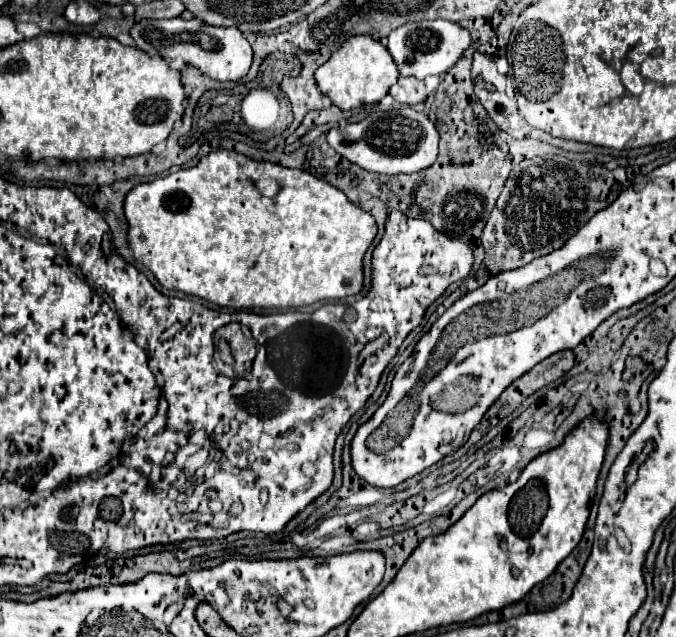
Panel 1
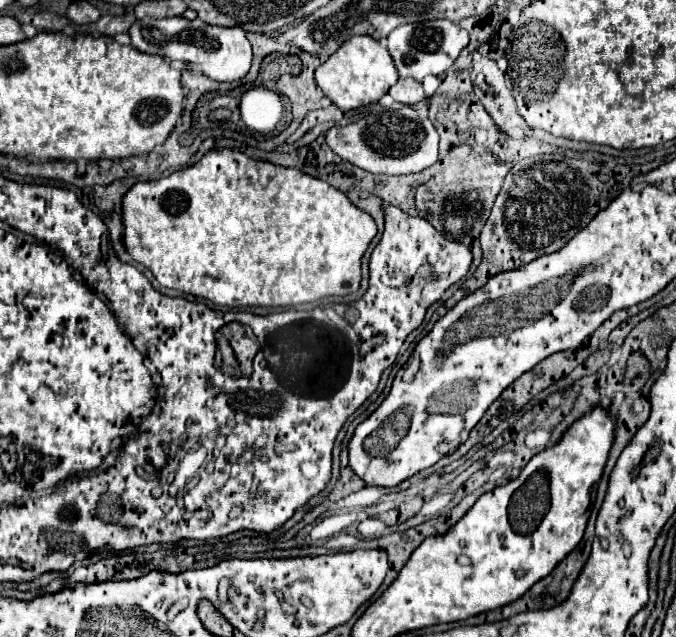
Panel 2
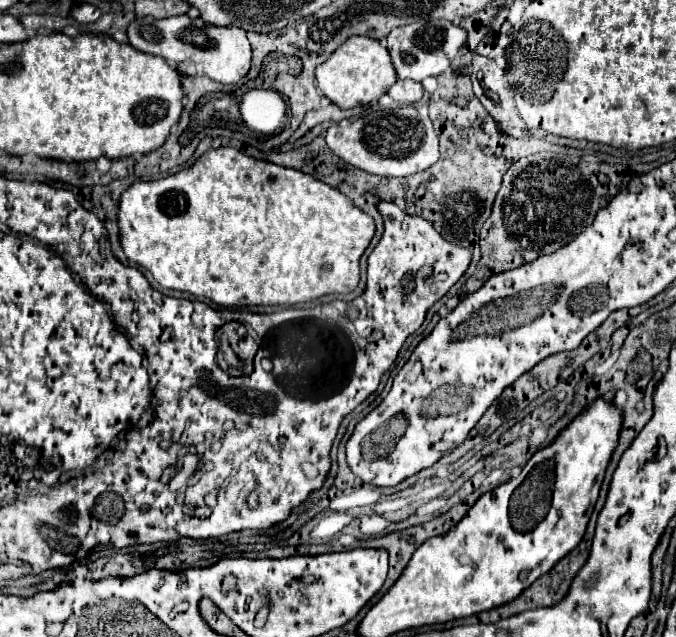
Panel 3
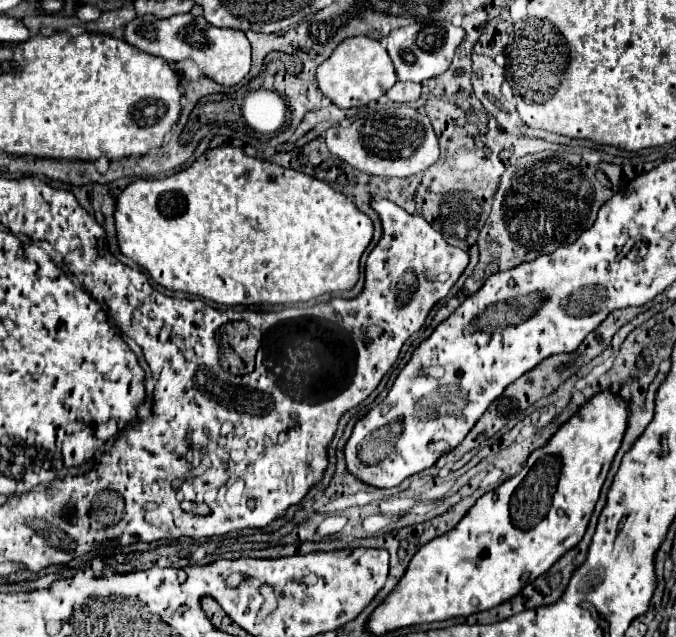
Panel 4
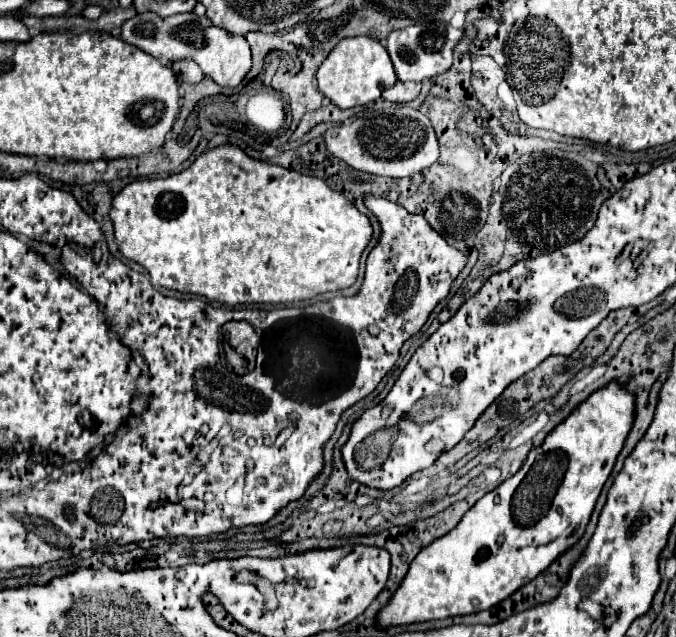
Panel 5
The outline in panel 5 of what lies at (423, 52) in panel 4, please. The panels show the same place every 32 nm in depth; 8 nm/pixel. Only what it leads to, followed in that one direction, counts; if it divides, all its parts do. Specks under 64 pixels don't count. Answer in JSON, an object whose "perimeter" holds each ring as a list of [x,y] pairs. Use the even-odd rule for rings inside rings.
{"perimeter":[[[430,22],[430,24],[414,24],[408,28],[400,28],[386,38],[388,54],[394,62],[394,70],[400,82],[424,82],[438,74],[444,74],[452,66],[454,46],[464,36],[464,30],[454,28],[448,22]]]}

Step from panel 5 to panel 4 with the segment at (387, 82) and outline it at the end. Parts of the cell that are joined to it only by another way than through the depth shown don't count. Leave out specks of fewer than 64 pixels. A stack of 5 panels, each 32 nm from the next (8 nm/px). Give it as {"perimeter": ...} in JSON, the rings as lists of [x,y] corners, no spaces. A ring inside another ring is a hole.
{"perimeter":[[[354,36],[344,40],[336,52],[316,70],[318,86],[326,98],[330,98],[338,108],[366,106],[378,100],[396,82],[396,72],[386,48],[368,36]]]}

